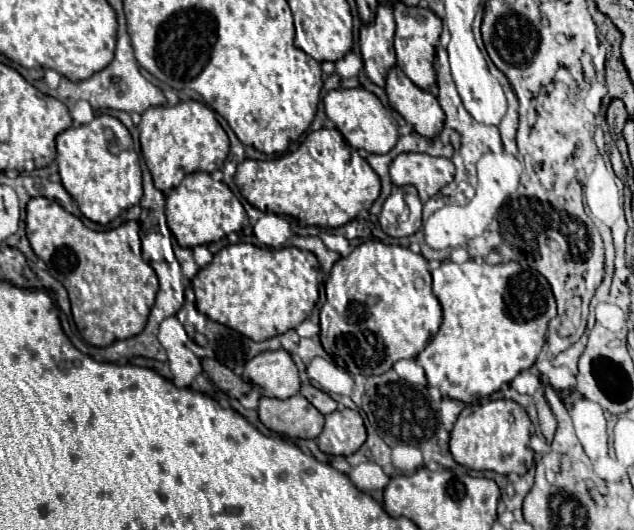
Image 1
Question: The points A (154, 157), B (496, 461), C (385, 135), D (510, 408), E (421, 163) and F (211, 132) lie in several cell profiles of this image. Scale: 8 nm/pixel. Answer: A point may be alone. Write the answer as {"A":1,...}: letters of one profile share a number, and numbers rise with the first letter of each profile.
{"A":1,"B":2,"C":3,"D":2,"E":4,"F":1}

